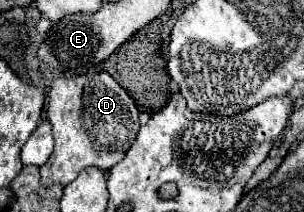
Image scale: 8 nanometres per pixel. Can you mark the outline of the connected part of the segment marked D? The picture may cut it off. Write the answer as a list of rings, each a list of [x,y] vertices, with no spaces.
[[[107,72],[53,80],[47,118],[53,126],[55,150],[41,166],[41,182],[45,188],[53,184],[67,186],[89,166],[107,172],[125,158],[139,130],[139,110],[133,98]]]

